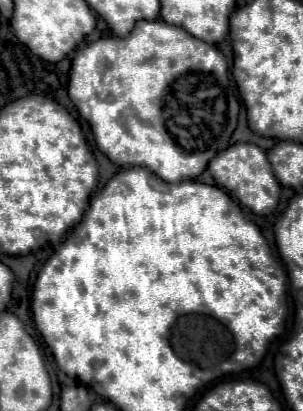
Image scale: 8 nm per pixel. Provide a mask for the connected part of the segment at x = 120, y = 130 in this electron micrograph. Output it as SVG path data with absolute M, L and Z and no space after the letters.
M162 19L156 21L138 21L136 27L132 29L132 33L128 37L102 37L94 43L84 45L82 49L76 51L74 59L72 59L72 67L70 67L70 83L68 83L68 95L72 99L72 103L76 105L76 109L80 111L80 115L90 123L94 139L98 149L116 165L120 167L146 167L150 171L154 171L158 177L162 177L168 183L178 183L184 179L196 179L208 165L208 161L220 153L220 149L226 149L230 143L230 137L236 129L238 123L238 103L232 97L230 91L230 81L228 81L228 63L226 57L222 55L222 51L216 45L210 45L206 41L200 41L196 37L192 37L188 31L176 27L176 25L168 25Z

